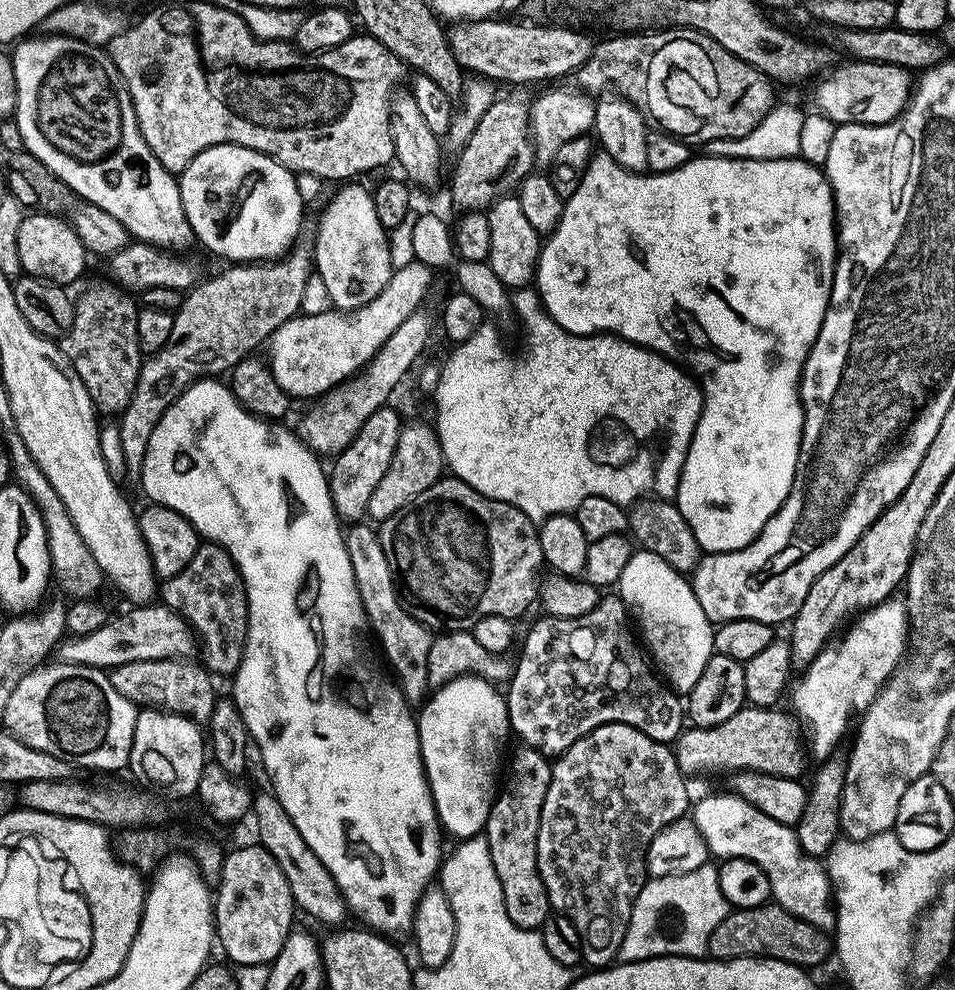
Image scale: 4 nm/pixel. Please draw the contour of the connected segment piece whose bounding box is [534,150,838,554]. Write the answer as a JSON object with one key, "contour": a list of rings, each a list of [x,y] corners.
{"contour":[[[603,150],[597,151],[592,157],[590,166],[586,170],[586,174],[582,178],[578,190],[574,190],[574,194],[565,199],[562,218],[558,222],[558,226],[554,231],[547,233],[546,239],[543,241],[540,249],[540,260],[536,264],[534,287],[536,291],[540,293],[544,307],[548,309],[549,314],[570,334],[578,334],[579,336],[594,336],[597,334],[621,336],[623,340],[629,340],[638,346],[649,348],[660,353],[662,356],[667,356],[670,360],[679,362],[698,381],[700,390],[704,393],[704,411],[700,414],[700,421],[696,427],[696,433],[693,434],[692,441],[688,447],[686,462],[682,466],[682,474],[678,482],[678,490],[674,497],[674,503],[677,510],[682,514],[682,518],[686,518],[686,522],[690,522],[690,530],[694,530],[694,538],[698,538],[698,546],[705,553],[711,554],[714,552],[733,552],[734,550],[747,546],[762,530],[762,526],[766,526],[768,519],[780,509],[782,502],[790,494],[792,483],[796,477],[798,454],[800,453],[800,439],[804,433],[804,407],[800,404],[800,375],[804,369],[806,358],[818,338],[818,330],[822,330],[822,322],[824,321],[824,315],[830,302],[830,290],[832,289],[832,278],[834,276],[834,270],[836,269],[838,245],[836,242],[836,203],[832,197],[830,182],[827,176],[824,175],[823,167],[799,158],[793,158],[791,160],[735,160],[734,158],[726,158],[725,156],[703,155],[704,156],[697,155],[695,158],[687,160],[685,164],[678,166],[678,170],[670,170],[669,172],[647,171],[642,173],[628,172],[622,166],[618,166],[618,162],[614,162],[614,158],[607,156]]]}

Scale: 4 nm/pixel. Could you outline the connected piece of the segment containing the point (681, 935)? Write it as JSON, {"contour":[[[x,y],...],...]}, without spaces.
{"contour":[[[715,863],[703,864],[698,866],[698,870],[690,870],[686,874],[645,879],[630,914],[630,926],[626,926],[626,938],[622,938],[619,959],[631,962],[659,956],[703,957],[708,951],[710,934],[714,934],[718,922],[722,922],[722,918],[726,918],[729,911],[728,899],[722,894],[722,886],[718,886],[718,867]]]}

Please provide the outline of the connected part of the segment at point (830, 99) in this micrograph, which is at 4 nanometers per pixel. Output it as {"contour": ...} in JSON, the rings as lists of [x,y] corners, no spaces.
{"contour":[[[869,60],[844,63],[848,64],[840,64],[836,69],[833,67],[825,71],[815,81],[815,111],[830,118],[833,124],[889,124],[908,107],[914,91],[914,76],[909,69]]]}

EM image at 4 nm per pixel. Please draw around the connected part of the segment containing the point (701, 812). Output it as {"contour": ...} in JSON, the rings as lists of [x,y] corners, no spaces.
{"contour":[[[725,792],[702,797],[697,804],[695,801],[690,812],[690,819],[702,834],[709,853],[724,860],[746,858],[754,862],[766,874],[772,891],[771,899],[781,908],[810,922],[810,926],[818,930],[835,929],[836,905],[825,865],[817,857],[804,854],[795,831],[789,825],[766,818],[766,814],[750,806],[750,802]]]}

